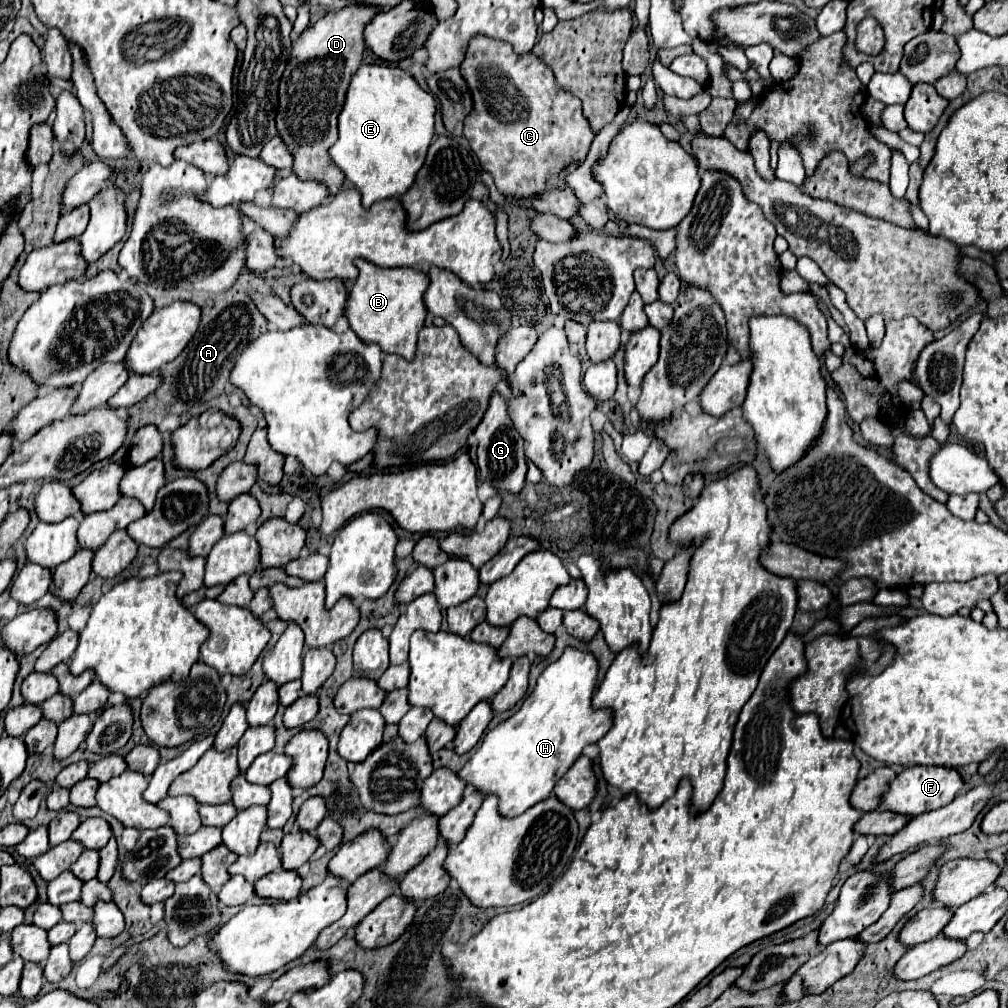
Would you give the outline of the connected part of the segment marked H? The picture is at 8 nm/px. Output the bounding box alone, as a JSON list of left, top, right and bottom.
[458,648,610,818]

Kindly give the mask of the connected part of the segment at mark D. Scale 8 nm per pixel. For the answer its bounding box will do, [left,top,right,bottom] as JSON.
[278,6,380,196]

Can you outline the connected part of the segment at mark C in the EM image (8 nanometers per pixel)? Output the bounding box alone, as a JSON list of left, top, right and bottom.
[460,36,596,198]

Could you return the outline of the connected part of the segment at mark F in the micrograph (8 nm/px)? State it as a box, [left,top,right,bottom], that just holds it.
[878,766,964,816]

